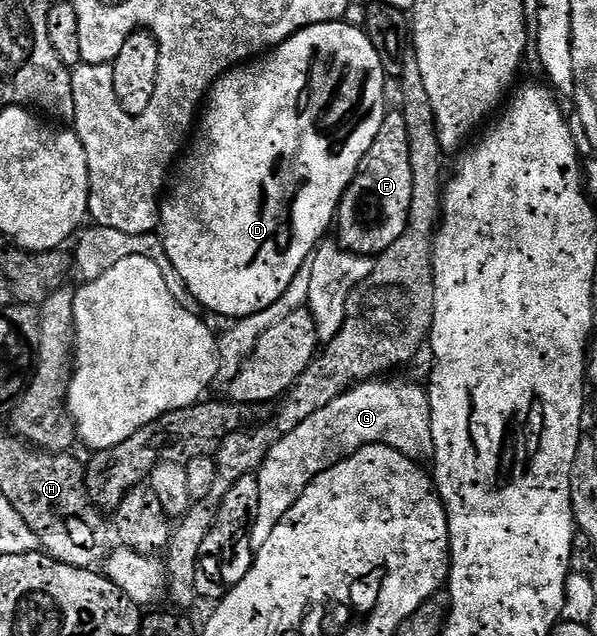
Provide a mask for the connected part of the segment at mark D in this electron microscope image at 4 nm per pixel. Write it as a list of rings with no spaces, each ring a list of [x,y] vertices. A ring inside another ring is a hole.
[[[335,22],[308,26],[295,36],[289,36],[277,48],[245,64],[240,64],[236,68],[228,69],[210,89],[208,99],[204,104],[204,111],[197,121],[196,131],[185,149],[184,155],[177,161],[176,171],[168,184],[168,191],[161,197],[162,248],[166,251],[166,256],[170,259],[175,274],[182,279],[183,286],[194,295],[195,302],[203,304],[208,311],[215,312],[218,316],[241,318],[257,312],[265,313],[278,301],[280,294],[284,294],[284,290],[288,290],[292,278],[296,278],[300,269],[307,267],[310,257],[314,254],[314,249],[329,233],[326,231],[329,228],[331,231],[336,220],[338,204],[342,201],[348,185],[358,175],[359,164],[367,154],[369,147],[372,146],[372,142],[375,141],[380,125],[386,117],[388,74],[383,70],[380,54],[376,54],[376,46],[372,46],[372,42],[359,25],[357,28],[354,24],[346,23]]]

